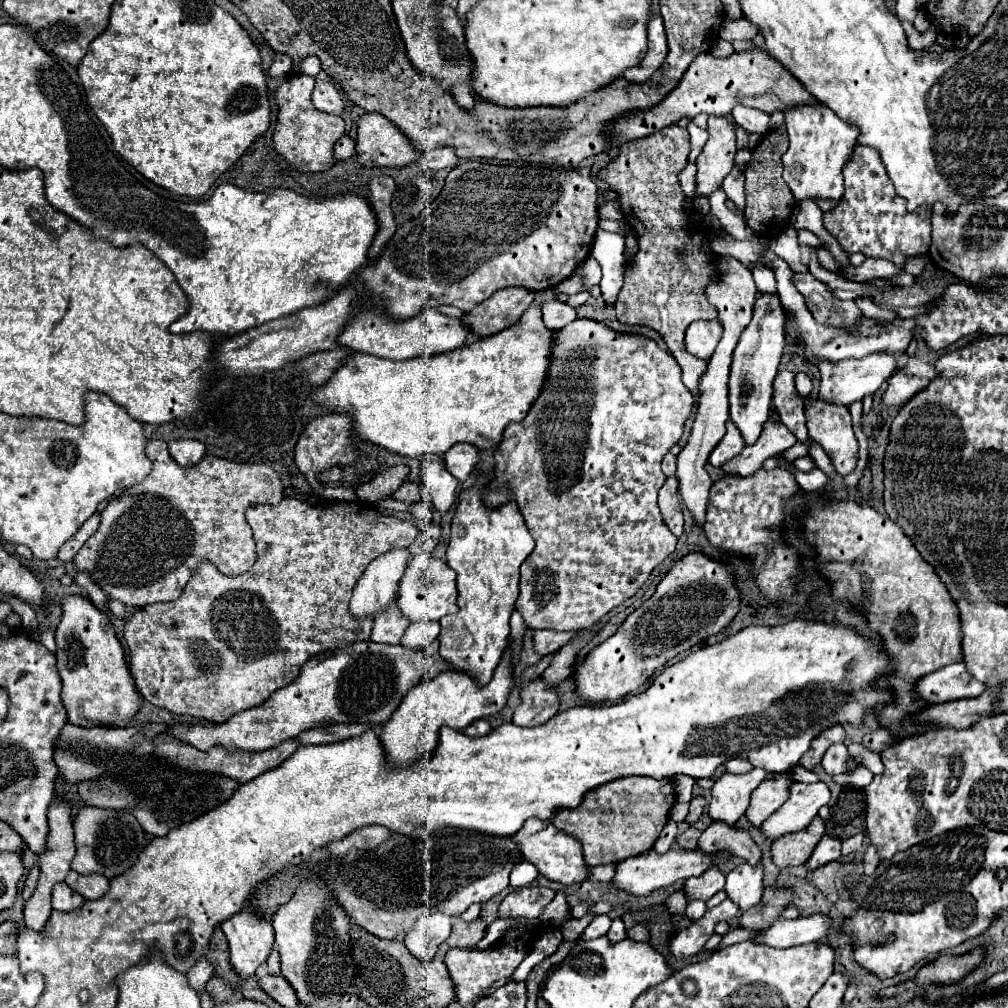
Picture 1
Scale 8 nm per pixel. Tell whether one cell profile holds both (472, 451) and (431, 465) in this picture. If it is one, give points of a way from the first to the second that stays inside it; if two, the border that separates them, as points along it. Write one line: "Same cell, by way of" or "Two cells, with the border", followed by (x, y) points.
Two cells, with the border (443, 455), (444, 462), (446, 463), (446, 468), (448, 469), (448, 472), (451, 472), (452, 476), (455, 476), (459, 480), (459, 483), (461, 484)

